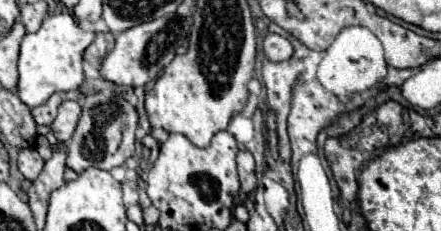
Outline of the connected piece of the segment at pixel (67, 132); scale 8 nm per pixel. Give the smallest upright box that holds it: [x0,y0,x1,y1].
[51,100,81,142]

